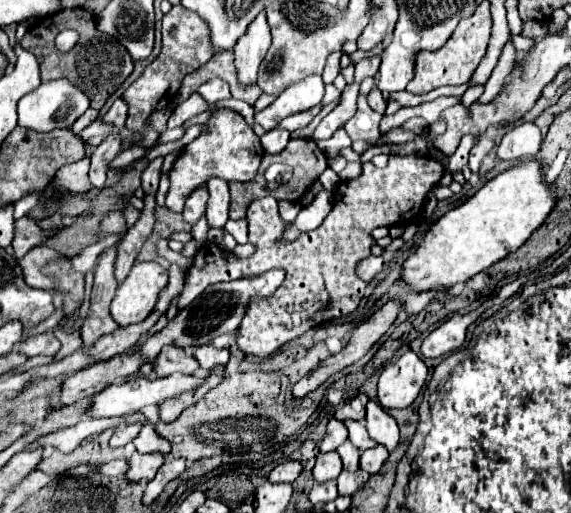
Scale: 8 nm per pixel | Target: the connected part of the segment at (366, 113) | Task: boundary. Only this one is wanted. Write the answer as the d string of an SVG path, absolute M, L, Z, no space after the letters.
M360 96L358 98L358 112L354 114L354 118L350 118L346 124L344 124L344 130L348 132L348 136L352 140L376 140L378 134L380 134L380 120L382 120L382 114L374 112L368 102L366 102L366 96Z

